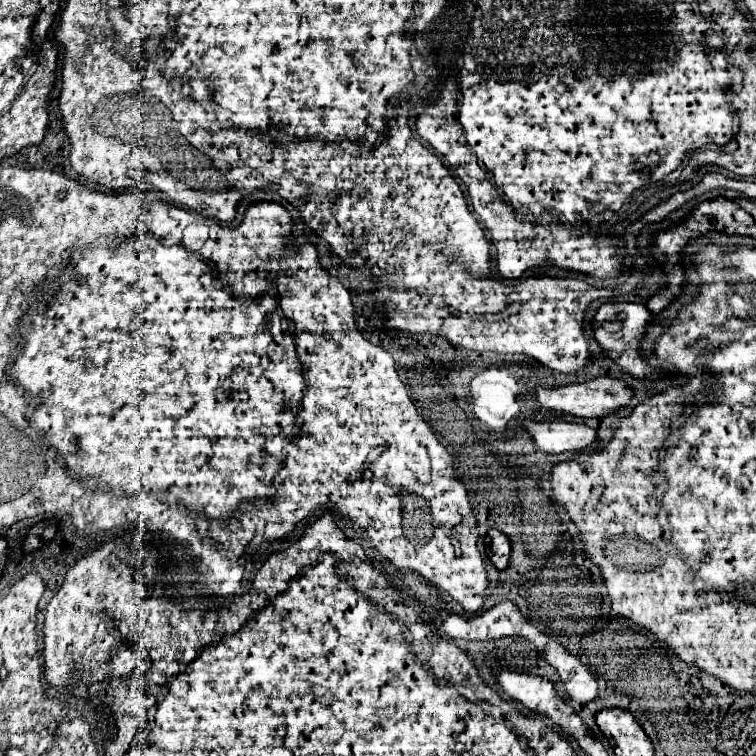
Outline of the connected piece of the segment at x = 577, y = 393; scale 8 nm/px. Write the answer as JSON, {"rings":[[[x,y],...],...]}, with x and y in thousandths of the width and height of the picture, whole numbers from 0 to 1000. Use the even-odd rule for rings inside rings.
{"rings":[[[790,500],[790,503],[774,505],[774,508],[753,508],[753,511],[737,513],[737,516],[721,516],[721,513],[710,516],[710,526],[713,526],[716,537],[739,542],[739,545],[747,545],[755,550],[766,550],[766,553],[806,550],[813,542],[832,537],[837,521],[840,519],[824,503],[811,503],[811,500]]]}

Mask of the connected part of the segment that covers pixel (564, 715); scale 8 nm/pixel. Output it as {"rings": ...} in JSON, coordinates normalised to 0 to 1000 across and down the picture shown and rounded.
{"rings":[[[663,889],[660,907],[692,934],[708,939],[710,944],[726,950],[739,958],[747,968],[753,968],[761,979],[766,968],[774,968],[774,958],[761,944],[761,939],[745,929],[729,899],[705,894],[705,892],[684,892],[684,889]]]}

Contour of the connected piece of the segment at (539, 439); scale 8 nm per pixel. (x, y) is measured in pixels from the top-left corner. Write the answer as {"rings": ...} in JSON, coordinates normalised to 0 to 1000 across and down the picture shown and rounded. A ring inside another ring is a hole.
{"rings":[[[700,558],[700,571],[713,595],[724,601],[769,598],[790,582],[790,571],[771,558]]]}

